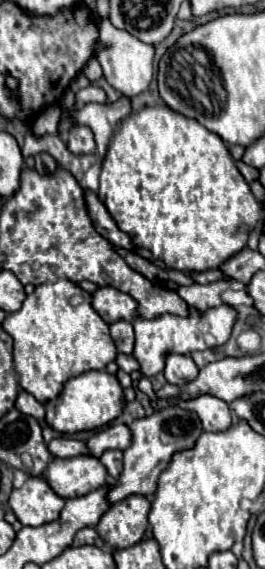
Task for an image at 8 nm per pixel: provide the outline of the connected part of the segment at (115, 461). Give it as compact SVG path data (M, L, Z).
M115 449L115 451L105 451L105 455L101 457L101 463L107 467L107 473L117 479L123 467L123 451Z

